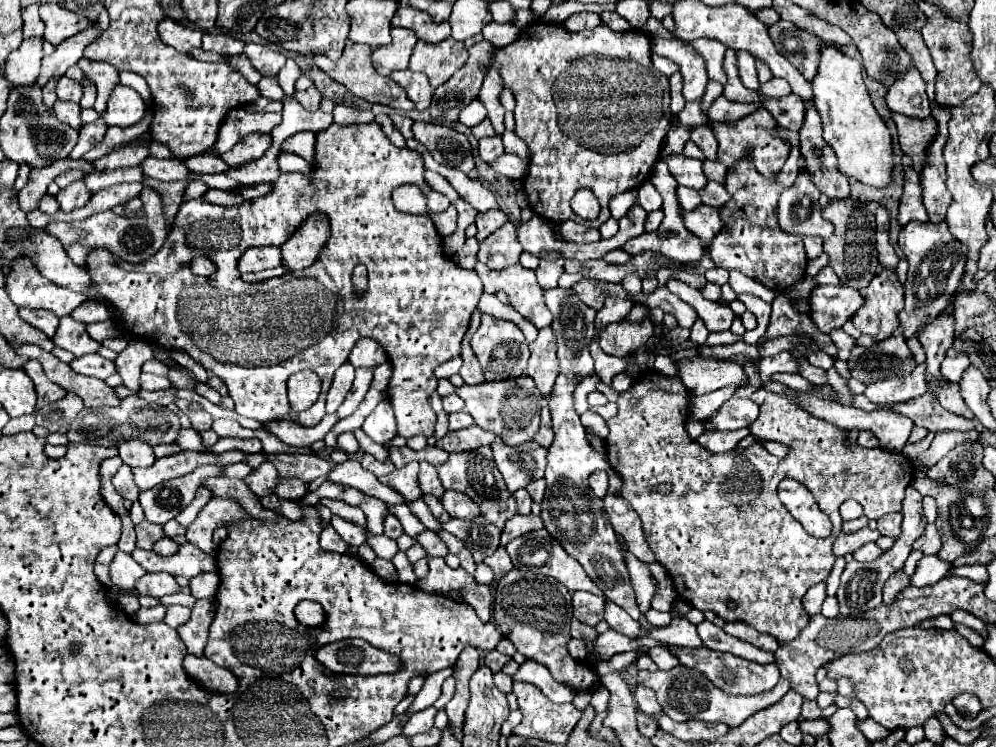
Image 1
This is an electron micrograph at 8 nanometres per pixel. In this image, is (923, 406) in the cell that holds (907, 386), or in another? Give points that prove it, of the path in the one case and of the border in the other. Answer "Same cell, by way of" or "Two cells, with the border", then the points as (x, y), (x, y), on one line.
Two cells, with the border (864, 394), (876, 405), (891, 405), (899, 402), (909, 402), (910, 399), (921, 397), (929, 392)

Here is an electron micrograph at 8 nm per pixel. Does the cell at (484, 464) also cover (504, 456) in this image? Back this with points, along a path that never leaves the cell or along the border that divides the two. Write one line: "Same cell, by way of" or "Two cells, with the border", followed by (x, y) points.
Two cells, with the border (490, 446), (493, 451), (494, 461), (498, 466), (498, 471), (502, 474), (502, 477), (504, 478), (506, 489), (509, 489), (513, 494)

